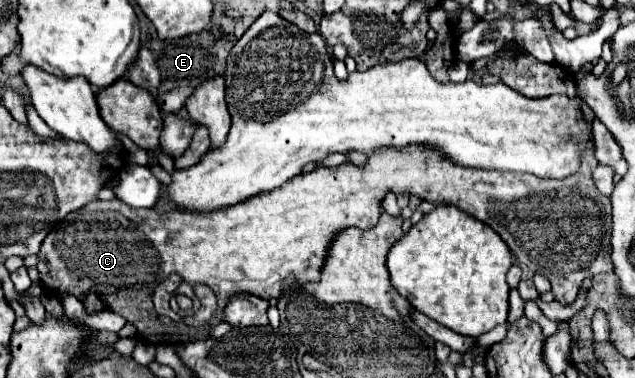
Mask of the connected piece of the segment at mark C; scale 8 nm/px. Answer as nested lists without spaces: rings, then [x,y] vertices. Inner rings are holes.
[[[593,144],[589,152],[585,152],[581,172],[565,180],[543,180],[517,172],[477,172],[475,168],[457,168],[455,164],[445,164],[441,156],[433,156],[433,152],[421,152],[421,148],[417,148],[417,152],[375,152],[373,156],[369,156],[365,168],[359,168],[355,164],[327,168],[319,164],[313,172],[299,174],[297,178],[285,182],[273,192],[261,192],[235,206],[225,206],[213,212],[169,210],[165,214],[157,214],[153,208],[129,208],[117,198],[111,202],[95,200],[81,210],[79,220],[63,220],[53,226],[37,254],[37,270],[45,284],[45,294],[55,294],[57,298],[73,294],[75,298],[83,300],[85,294],[93,292],[103,300],[109,312],[121,314],[129,324],[137,328],[137,334],[143,336],[143,340],[147,340],[149,344],[181,344],[181,338],[197,340],[205,338],[207,332],[201,334],[203,328],[189,328],[181,322],[173,322],[171,318],[157,316],[151,296],[153,290],[171,274],[181,276],[181,284],[191,284],[191,290],[177,289],[173,296],[179,294],[191,298],[195,311],[201,305],[192,291],[194,284],[207,284],[219,294],[219,284],[223,280],[245,280],[247,294],[257,294],[265,300],[279,298],[279,290],[287,282],[305,284],[309,280],[317,280],[321,264],[325,260],[325,252],[329,248],[329,240],[333,240],[335,232],[347,226],[357,226],[363,230],[371,228],[379,220],[381,200],[387,192],[409,192],[433,204],[453,204],[469,216],[491,226],[505,240],[505,244],[511,248],[521,264],[549,278],[557,302],[571,304],[577,296],[577,288],[581,288],[587,276],[613,272],[613,262],[609,258],[611,202],[595,188],[591,176],[593,166],[597,166],[597,160],[593,156]]]

